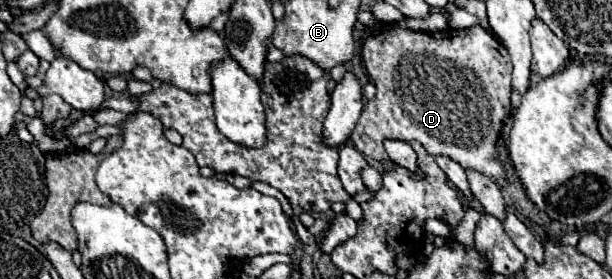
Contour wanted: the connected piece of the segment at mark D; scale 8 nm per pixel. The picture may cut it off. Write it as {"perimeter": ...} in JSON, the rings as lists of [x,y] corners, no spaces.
{"perimeter":[[[382,24],[374,30],[374,34],[370,34],[362,46],[362,60],[364,60],[364,66],[376,86],[376,96],[372,100],[366,100],[364,104],[364,110],[362,110],[362,116],[360,120],[356,122],[356,128],[352,132],[352,140],[354,140],[354,146],[368,158],[374,158],[374,160],[386,160],[386,152],[384,152],[384,146],[382,142],[386,138],[394,138],[394,140],[404,140],[404,142],[410,142],[410,140],[416,140],[420,142],[428,154],[432,156],[450,156],[454,162],[458,162],[460,166],[464,168],[474,168],[486,176],[490,176],[498,186],[504,186],[504,168],[498,160],[498,152],[496,152],[496,140],[498,140],[498,134],[502,130],[502,120],[504,116],[510,114],[510,96],[512,96],[512,62],[510,62],[510,54],[508,50],[492,36],[488,34],[482,26],[470,26],[466,30],[440,30],[440,32],[414,32],[410,28],[402,28],[398,24]]]}

